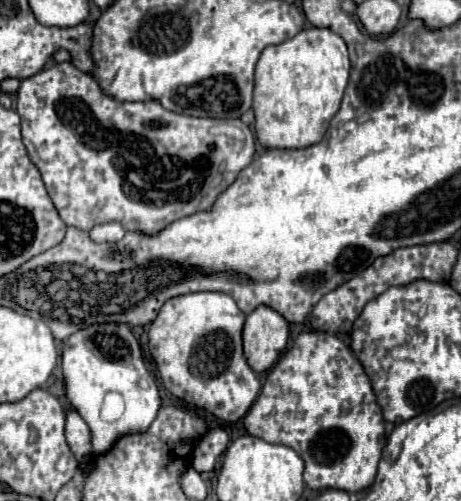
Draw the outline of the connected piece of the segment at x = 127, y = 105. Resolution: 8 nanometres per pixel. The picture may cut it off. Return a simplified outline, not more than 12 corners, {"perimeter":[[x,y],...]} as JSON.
{"perimeter":[[72,62],[22,80],[60,218],[158,234],[254,158],[240,118],[118,102]]}

